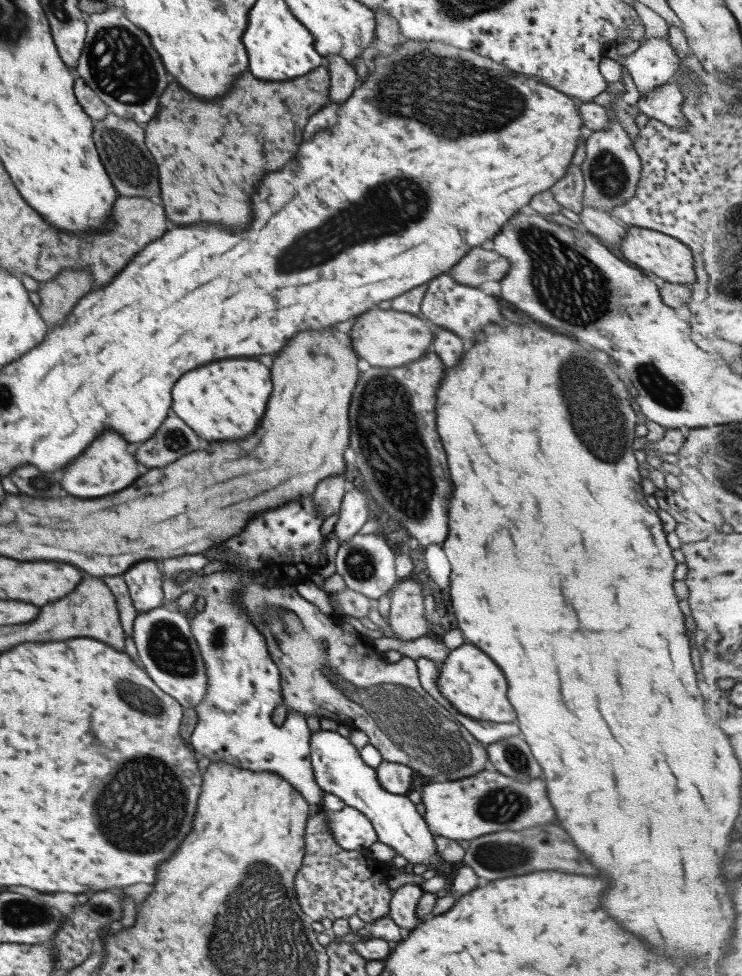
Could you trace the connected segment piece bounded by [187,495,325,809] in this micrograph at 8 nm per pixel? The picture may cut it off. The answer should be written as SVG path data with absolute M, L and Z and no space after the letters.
M307 495L257 513L246 522L241 532L205 549L202 554L207 556L209 561L224 563L225 570L214 571L202 580L203 610L196 611L192 619L187 618L207 676L205 696L192 708L197 723L189 737L189 744L202 759L202 763L223 761L238 769L278 774L288 785L298 790L308 804L319 809L323 808L321 794L325 792L317 786L312 773L309 758L310 732L305 718L297 712L287 710L281 725L275 725L271 721L272 711L283 704L278 668L270 660L264 638L240 605L239 598L245 583L256 583L267 589L294 587L298 581L306 578L305 575L315 573L319 567L320 548L325 543L320 529L322 522L320 514L316 513L311 495Z

